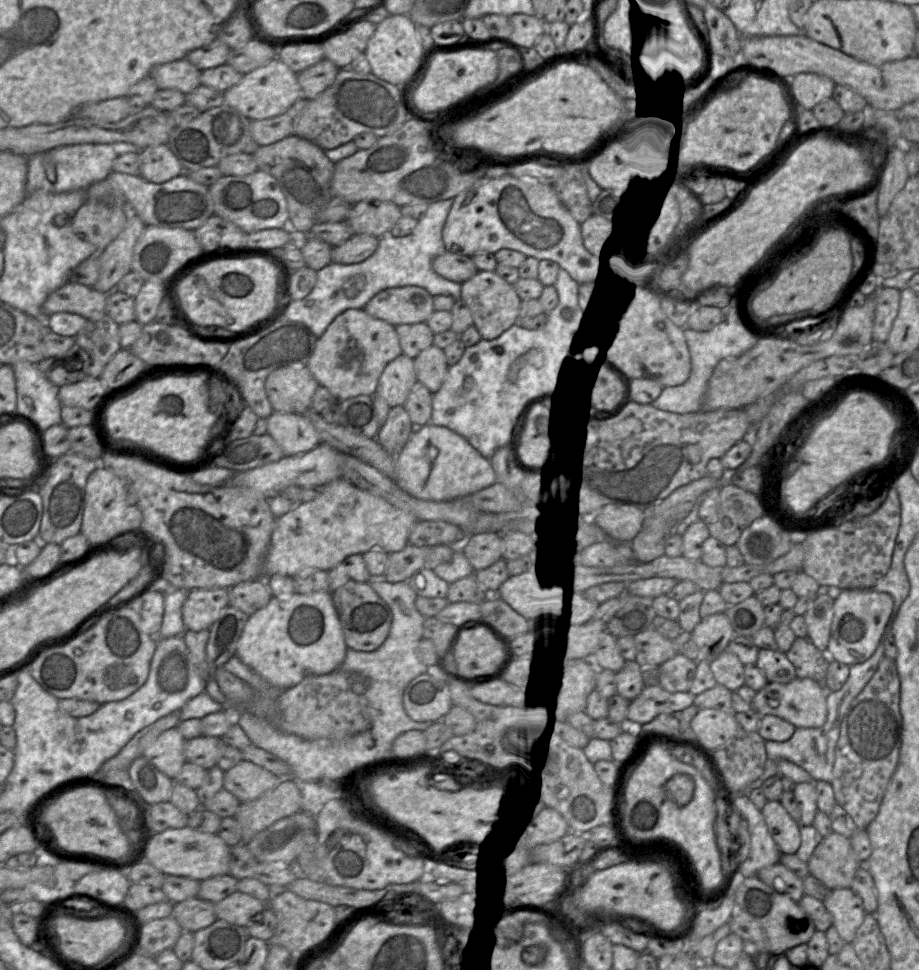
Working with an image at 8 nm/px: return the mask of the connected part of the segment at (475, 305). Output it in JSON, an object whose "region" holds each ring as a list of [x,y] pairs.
{"region":[[[478,271],[472,278],[461,284],[461,299],[469,307],[473,325],[482,339],[493,340],[519,320],[521,298],[514,286],[494,271]]]}

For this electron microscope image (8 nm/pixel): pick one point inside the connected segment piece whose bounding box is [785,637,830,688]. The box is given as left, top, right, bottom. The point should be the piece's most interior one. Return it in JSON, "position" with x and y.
{"position":[809,662]}

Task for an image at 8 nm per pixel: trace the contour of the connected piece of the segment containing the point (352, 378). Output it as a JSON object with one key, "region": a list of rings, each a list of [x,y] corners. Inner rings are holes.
{"region":[[[347,309],[317,339],[306,367],[319,385],[326,387],[338,401],[343,401],[359,395],[373,396],[384,368],[400,354],[395,326],[369,315],[364,309]]]}

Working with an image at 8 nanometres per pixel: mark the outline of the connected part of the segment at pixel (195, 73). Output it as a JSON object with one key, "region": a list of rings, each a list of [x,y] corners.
{"region":[[[186,59],[155,66],[149,76],[159,89],[174,89],[184,94],[201,85],[201,71]]]}

